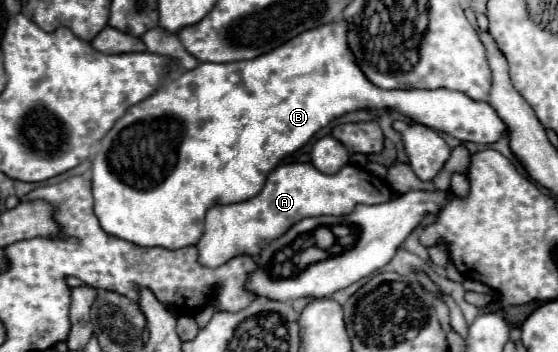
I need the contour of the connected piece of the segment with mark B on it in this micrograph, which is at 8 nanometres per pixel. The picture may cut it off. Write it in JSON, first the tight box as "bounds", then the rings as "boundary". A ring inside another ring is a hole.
{"bounds":[92,22,506,250],"boundary":[[[332,22],[314,30],[306,30],[304,34],[298,34],[296,38],[288,40],[286,44],[278,46],[276,50],[262,54],[260,58],[254,60],[244,60],[244,62],[230,62],[230,64],[210,64],[210,62],[202,62],[198,64],[194,70],[182,72],[176,78],[166,80],[150,98],[146,98],[144,102],[130,106],[126,110],[126,114],[114,124],[114,128],[98,142],[96,154],[92,158],[92,194],[94,194],[94,214],[102,226],[102,230],[110,236],[116,236],[120,240],[132,242],[136,246],[160,246],[160,248],[168,248],[168,250],[178,250],[184,246],[192,246],[200,240],[200,234],[204,232],[204,216],[206,210],[214,204],[232,204],[232,202],[244,202],[248,198],[254,198],[260,192],[260,186],[264,186],[264,178],[268,178],[268,174],[284,160],[284,156],[294,154],[296,150],[300,150],[304,144],[308,144],[308,140],[324,126],[328,126],[334,118],[340,118],[346,112],[354,112],[354,110],[364,110],[368,106],[380,106],[380,108],[390,108],[396,110],[408,118],[412,118],[418,124],[424,124],[428,128],[434,130],[442,130],[462,142],[476,142],[476,144],[492,144],[496,142],[504,132],[506,126],[504,122],[498,118],[498,114],[494,112],[494,108],[488,102],[476,102],[470,100],[466,94],[462,92],[452,92],[446,88],[438,88],[438,90],[382,90],[376,88],[374,84],[370,84],[366,80],[366,76],[362,74],[362,70],[356,66],[352,52],[348,50],[346,44],[346,24],[344,22]]]}

